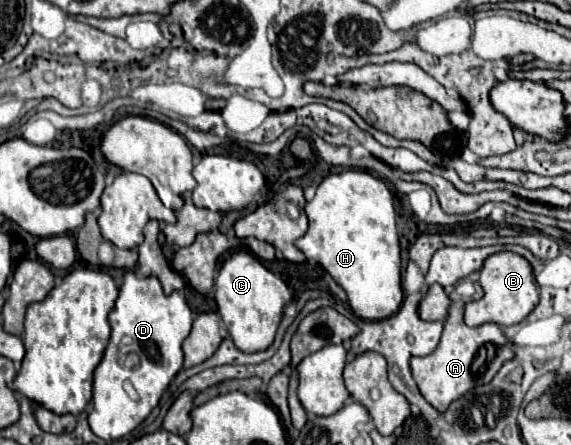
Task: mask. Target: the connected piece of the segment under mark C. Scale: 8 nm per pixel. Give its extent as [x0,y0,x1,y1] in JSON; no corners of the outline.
[214,250,292,352]

